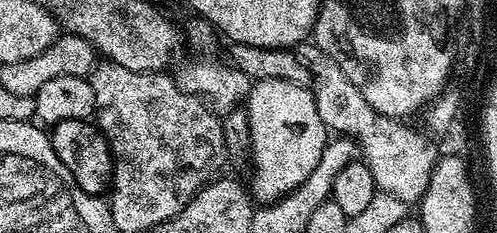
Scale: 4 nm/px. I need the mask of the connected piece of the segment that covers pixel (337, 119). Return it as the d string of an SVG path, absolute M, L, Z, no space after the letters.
M314 42L300 43L297 54L311 68L317 113L321 113L321 121L327 126L328 132L355 140L361 150L362 162L369 165L369 173L373 173L378 190L393 193L393 197L408 205L418 204L435 168L437 152L431 140L434 138L415 127L406 127L406 122L377 113L373 105L361 97L357 85L353 85L353 81L349 81L349 77L345 77L345 73L341 73L336 63L330 62Z

